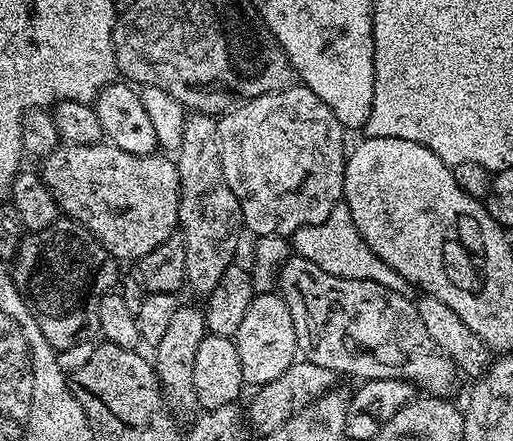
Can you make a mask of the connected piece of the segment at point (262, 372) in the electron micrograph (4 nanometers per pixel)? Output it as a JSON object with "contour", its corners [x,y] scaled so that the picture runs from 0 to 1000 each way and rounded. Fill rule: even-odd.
{"contour":[[[542,664],[499,667],[470,728],[470,746],[454,764],[462,782],[462,810],[470,810],[470,855],[483,880],[515,878],[524,864],[540,864],[563,828],[579,814],[579,755],[571,746],[571,719],[563,719],[563,692]]]}

